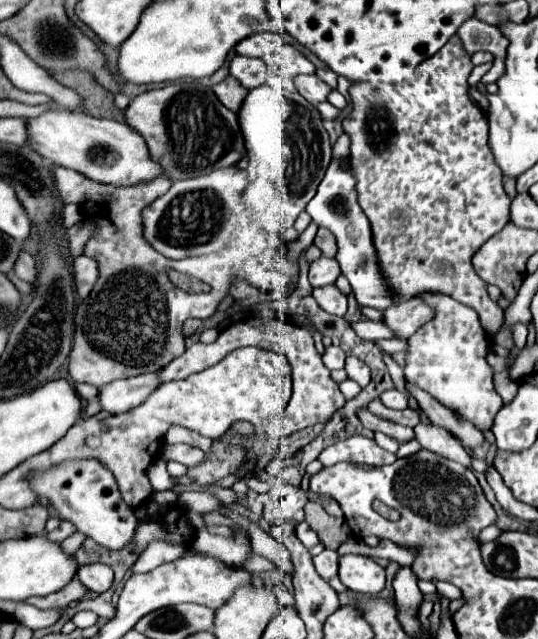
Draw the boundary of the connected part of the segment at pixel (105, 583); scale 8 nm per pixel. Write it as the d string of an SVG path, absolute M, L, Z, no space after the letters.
M103 563L79 567L77 577L87 589L91 589L95 593L105 593L113 583L113 571L109 565L103 565Z

